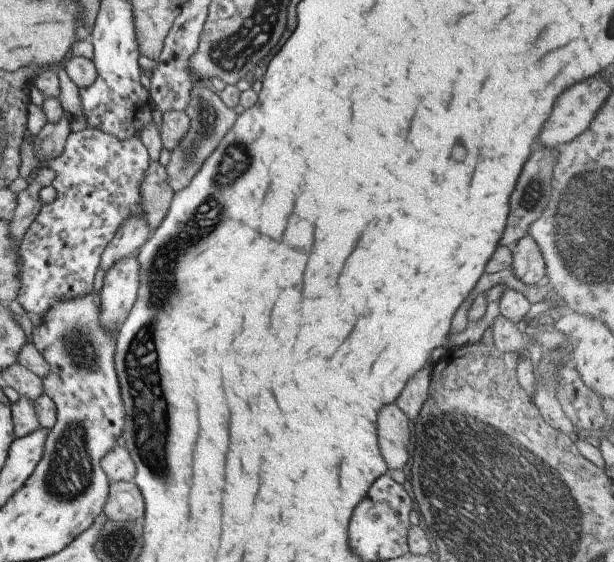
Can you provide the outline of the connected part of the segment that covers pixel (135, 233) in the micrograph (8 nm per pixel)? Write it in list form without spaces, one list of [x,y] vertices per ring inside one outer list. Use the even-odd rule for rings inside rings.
[[[143,214],[131,217],[114,234],[114,239],[108,244],[101,257],[100,267],[104,272],[112,268],[116,262],[126,256],[137,254],[139,248],[148,240],[151,230]]]

